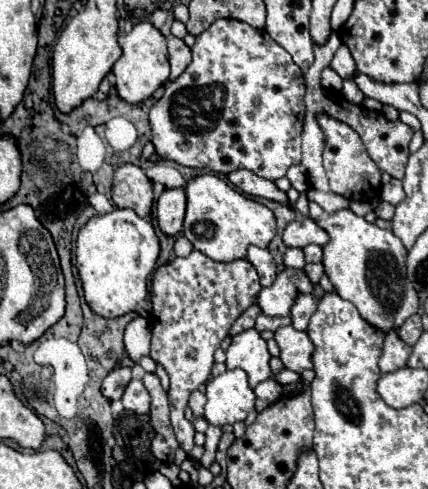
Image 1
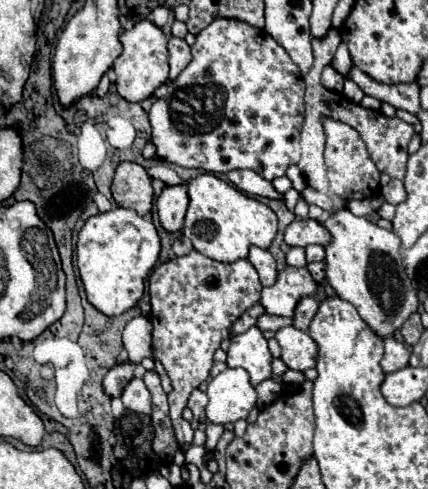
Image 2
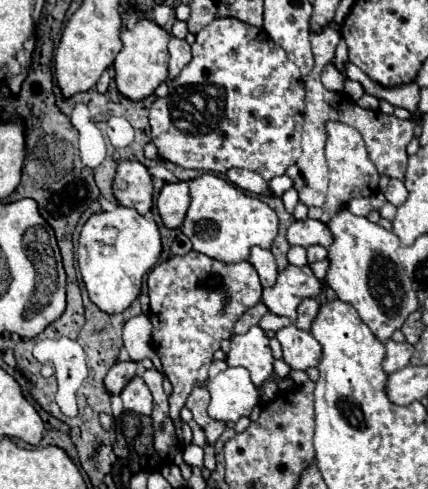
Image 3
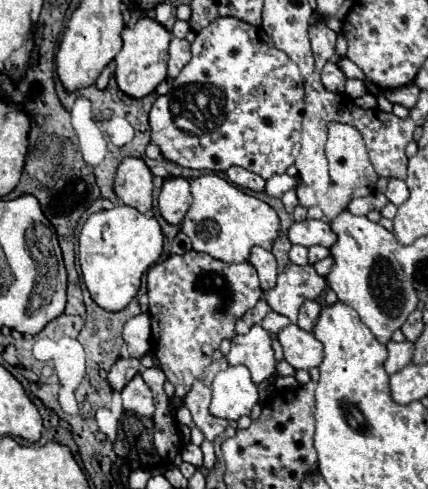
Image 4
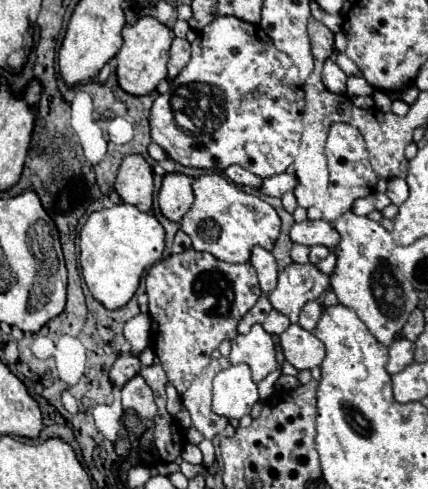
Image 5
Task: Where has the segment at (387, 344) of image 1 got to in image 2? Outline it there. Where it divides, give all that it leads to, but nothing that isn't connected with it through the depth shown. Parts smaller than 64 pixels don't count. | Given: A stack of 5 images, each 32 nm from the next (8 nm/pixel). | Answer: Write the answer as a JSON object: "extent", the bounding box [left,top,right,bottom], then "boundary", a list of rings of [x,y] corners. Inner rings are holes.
{"extent":[382,336,412,374],"boundary":[[[392,336],[384,340],[384,358],[382,358],[382,370],[386,374],[396,372],[408,364],[408,358],[412,354],[412,346],[406,342],[396,342]]]}

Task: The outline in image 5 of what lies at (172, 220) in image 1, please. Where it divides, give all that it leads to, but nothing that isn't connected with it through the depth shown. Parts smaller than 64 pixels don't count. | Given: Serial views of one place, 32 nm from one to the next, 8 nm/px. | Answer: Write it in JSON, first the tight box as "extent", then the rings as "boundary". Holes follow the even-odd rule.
{"extent":[158,172,194,222],"boundary":[[[170,172],[162,180],[162,188],[158,194],[160,210],[168,220],[178,222],[194,202],[192,178],[180,172]]]}

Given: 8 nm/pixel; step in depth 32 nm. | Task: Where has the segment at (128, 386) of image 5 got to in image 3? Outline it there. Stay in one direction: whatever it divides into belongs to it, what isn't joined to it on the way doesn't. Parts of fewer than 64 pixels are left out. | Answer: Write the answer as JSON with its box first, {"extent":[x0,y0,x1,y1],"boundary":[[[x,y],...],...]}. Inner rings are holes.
{"extent":[120,376,152,416],"boundary":[[[134,376],[126,384],[126,388],[122,390],[120,396],[122,396],[126,410],[136,412],[136,414],[144,414],[144,416],[152,414],[152,394],[140,376]]]}

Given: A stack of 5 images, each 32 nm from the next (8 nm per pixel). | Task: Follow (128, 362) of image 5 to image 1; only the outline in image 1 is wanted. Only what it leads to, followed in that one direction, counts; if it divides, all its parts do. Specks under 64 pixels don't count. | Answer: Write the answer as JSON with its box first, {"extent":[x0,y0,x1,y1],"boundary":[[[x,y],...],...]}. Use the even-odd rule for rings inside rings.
{"extent":[102,366,132,400],"boundary":[[[116,366],[102,382],[102,394],[108,400],[120,400],[124,394],[124,388],[128,386],[132,378],[132,368],[130,366]]]}

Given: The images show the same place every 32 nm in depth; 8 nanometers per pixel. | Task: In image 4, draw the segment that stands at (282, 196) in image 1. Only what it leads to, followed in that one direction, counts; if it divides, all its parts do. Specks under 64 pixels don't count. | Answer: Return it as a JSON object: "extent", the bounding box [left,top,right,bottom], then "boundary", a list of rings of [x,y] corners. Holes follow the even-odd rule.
{"extent":[226,166,264,192],"boundary":[[[232,166],[226,170],[226,176],[240,188],[248,188],[248,190],[256,190],[256,192],[262,192],[264,190],[264,180],[254,174],[254,172],[248,172],[240,166]]]}

